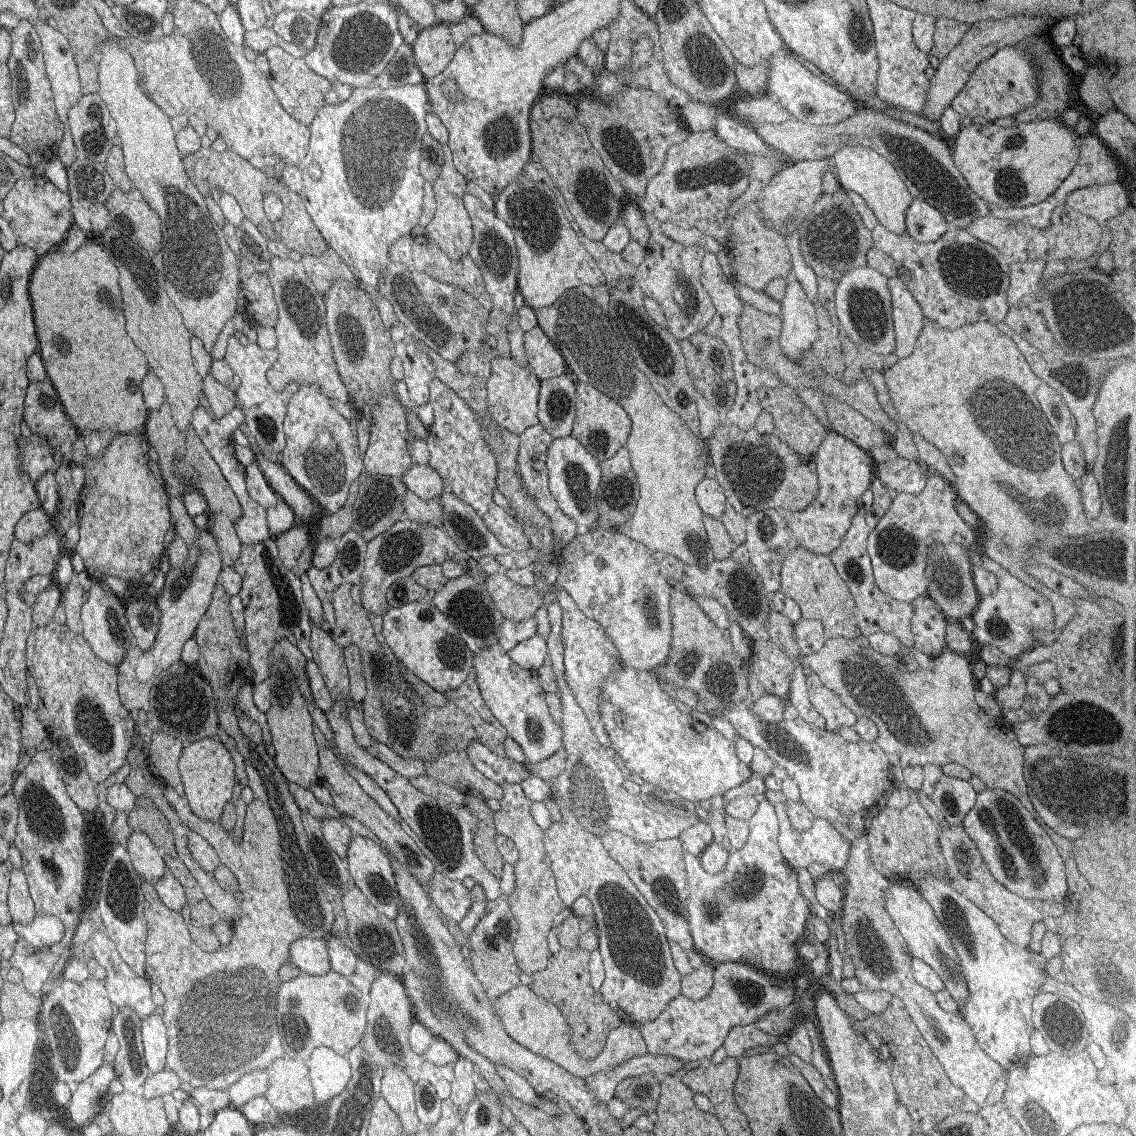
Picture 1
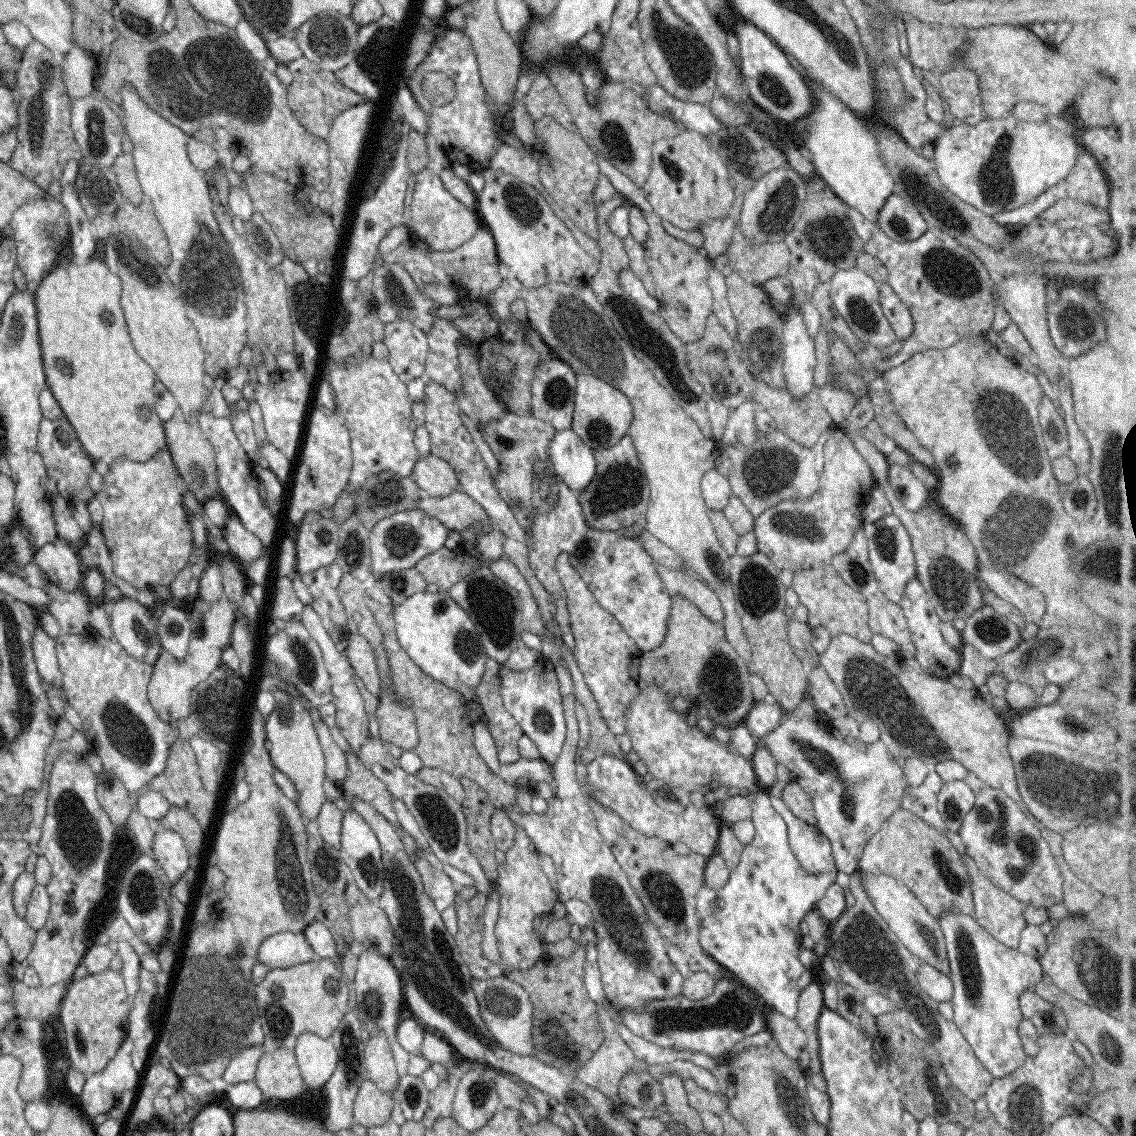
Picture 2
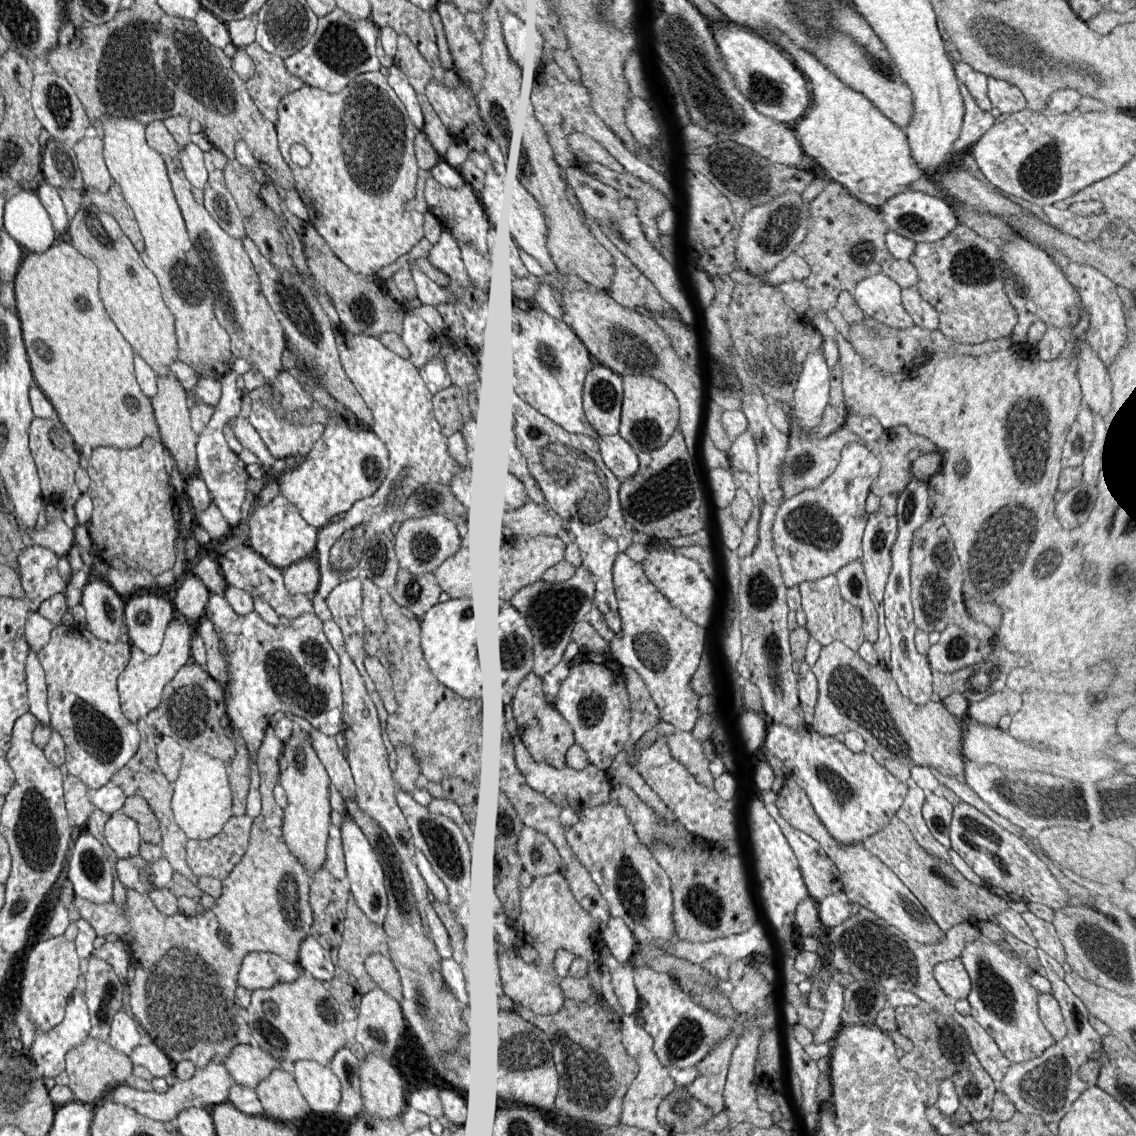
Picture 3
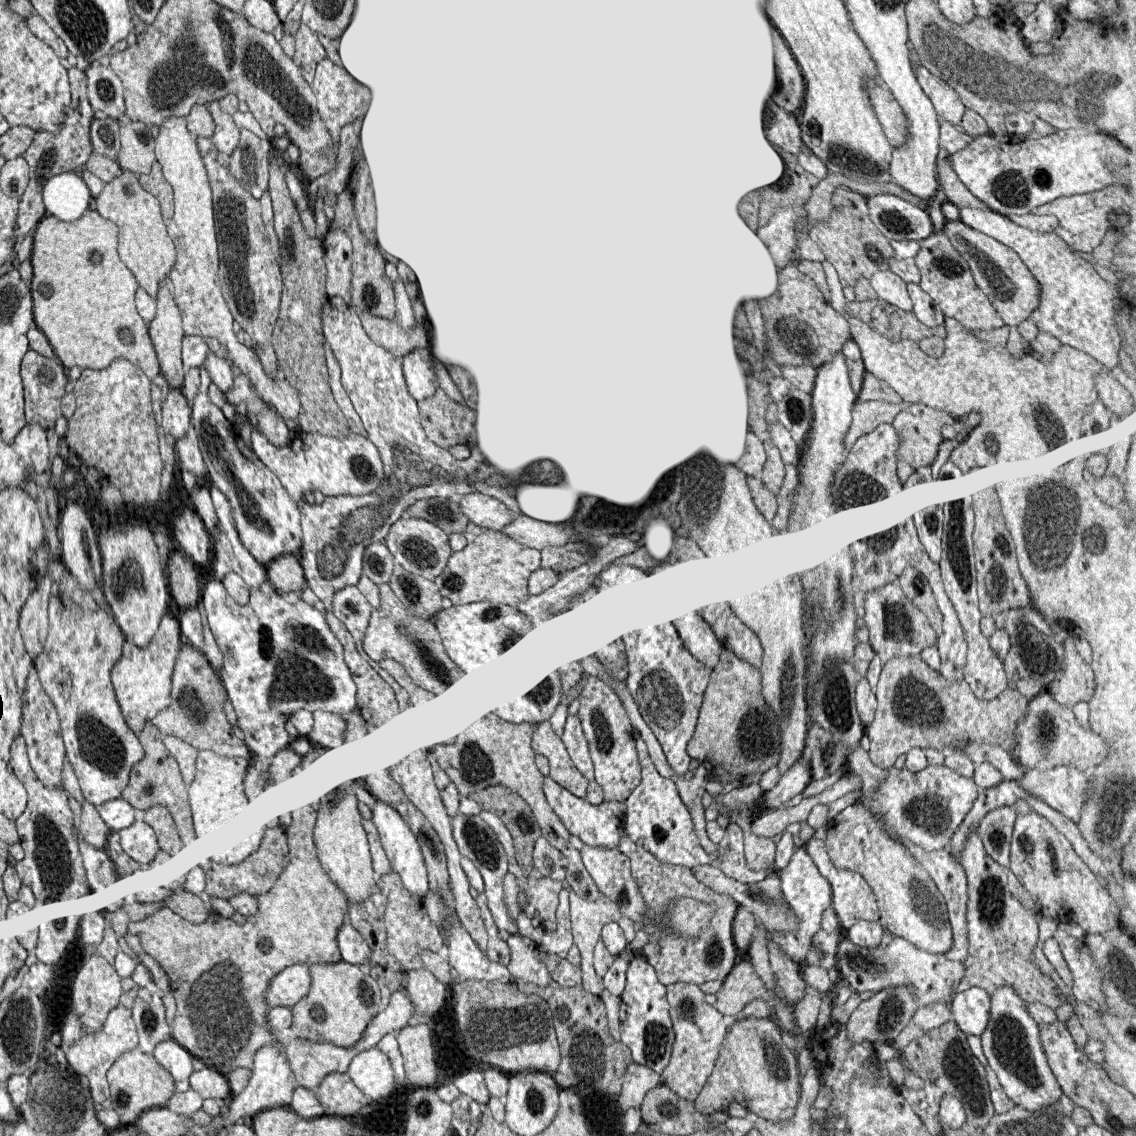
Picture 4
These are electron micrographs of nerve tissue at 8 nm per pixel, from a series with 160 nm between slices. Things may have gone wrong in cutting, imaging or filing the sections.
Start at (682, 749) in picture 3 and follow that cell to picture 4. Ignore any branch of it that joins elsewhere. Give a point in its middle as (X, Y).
(692, 791)

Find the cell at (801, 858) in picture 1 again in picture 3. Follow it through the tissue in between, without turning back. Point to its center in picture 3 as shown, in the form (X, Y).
(821, 876)

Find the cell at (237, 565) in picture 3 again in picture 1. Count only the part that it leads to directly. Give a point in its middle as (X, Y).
(273, 599)

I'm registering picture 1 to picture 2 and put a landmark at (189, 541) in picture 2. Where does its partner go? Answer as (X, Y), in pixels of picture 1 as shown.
(167, 519)

